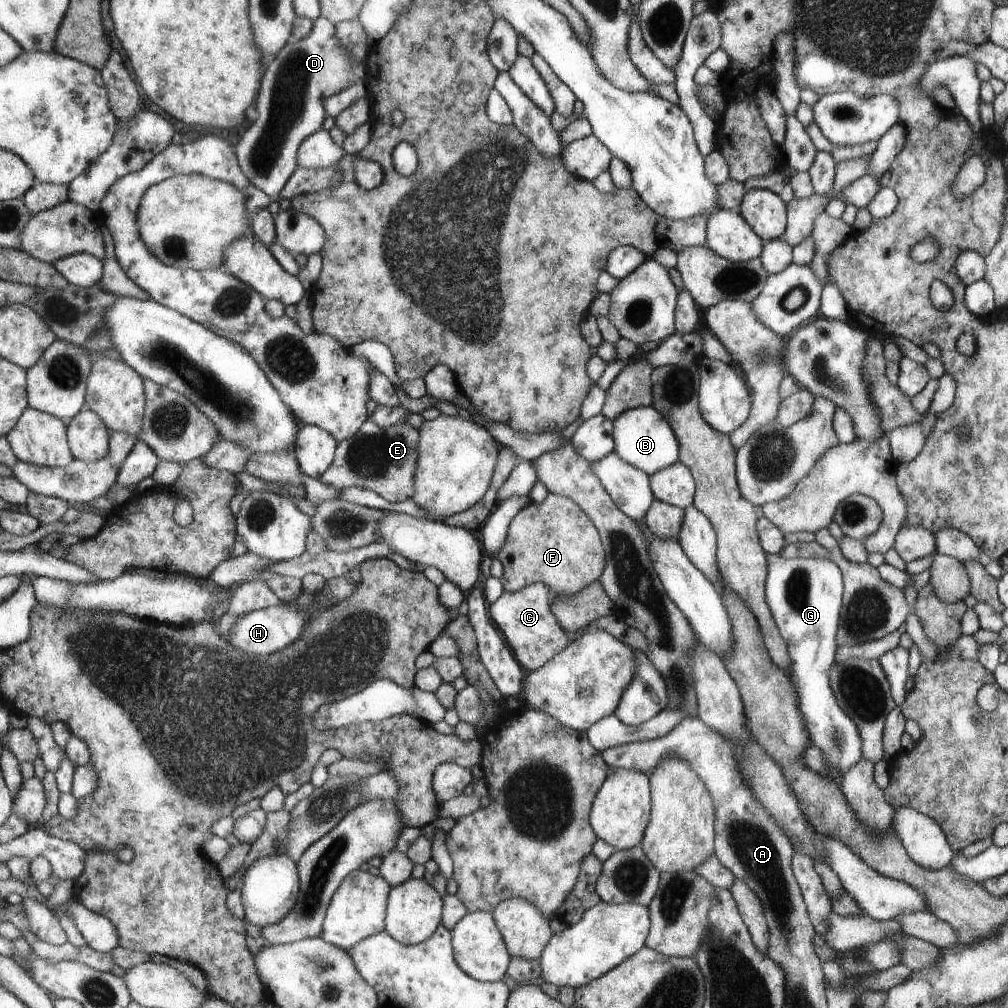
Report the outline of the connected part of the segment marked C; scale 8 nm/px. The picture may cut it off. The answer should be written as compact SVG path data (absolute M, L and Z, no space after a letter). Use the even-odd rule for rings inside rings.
M534 582L516 592L506 592L489 605L493 625L502 634L518 664L526 670L540 670L562 652L572 640L553 613L556 595L544 582Z

